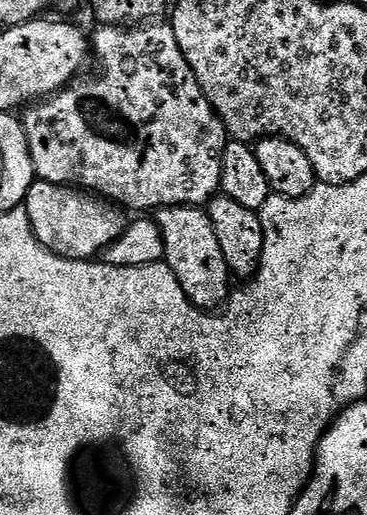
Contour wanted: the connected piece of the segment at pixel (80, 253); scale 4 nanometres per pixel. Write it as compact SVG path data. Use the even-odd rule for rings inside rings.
M33 181L26 202L34 235L51 253L71 261L91 261L119 239L129 218L121 206L76 187Z

